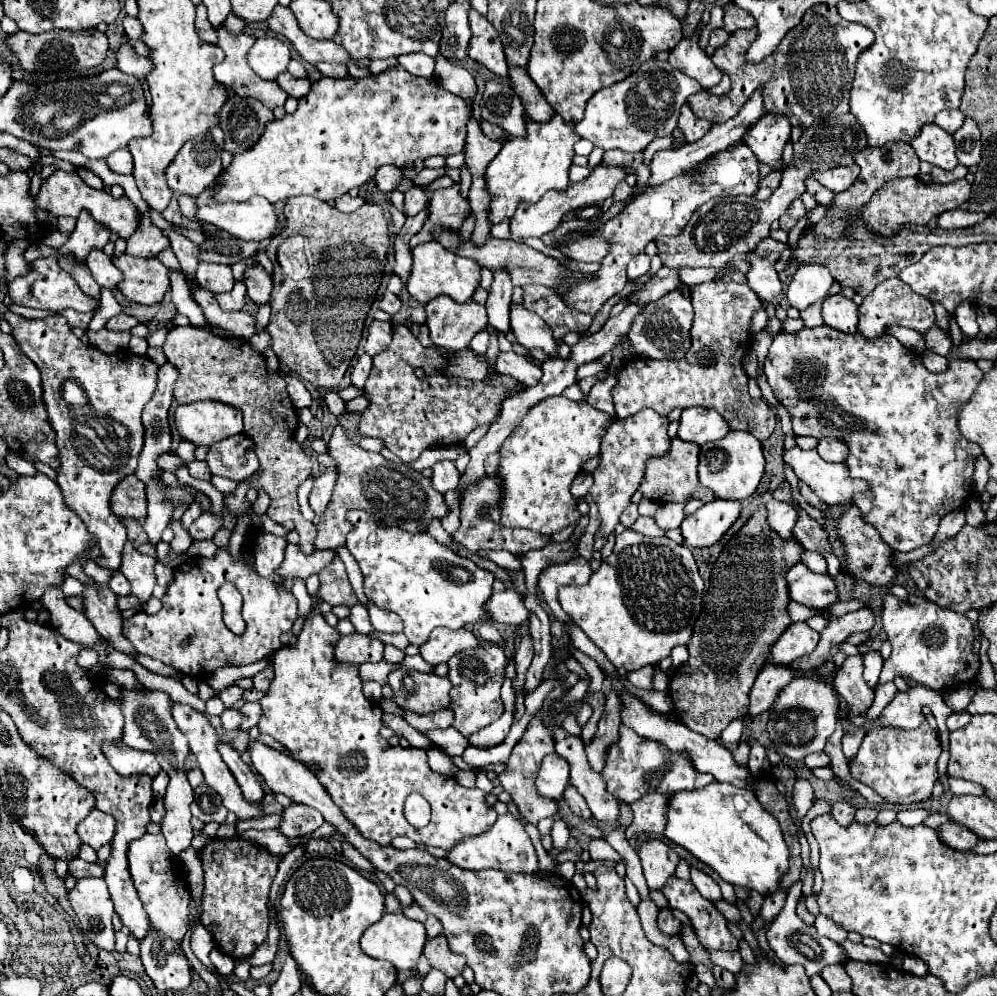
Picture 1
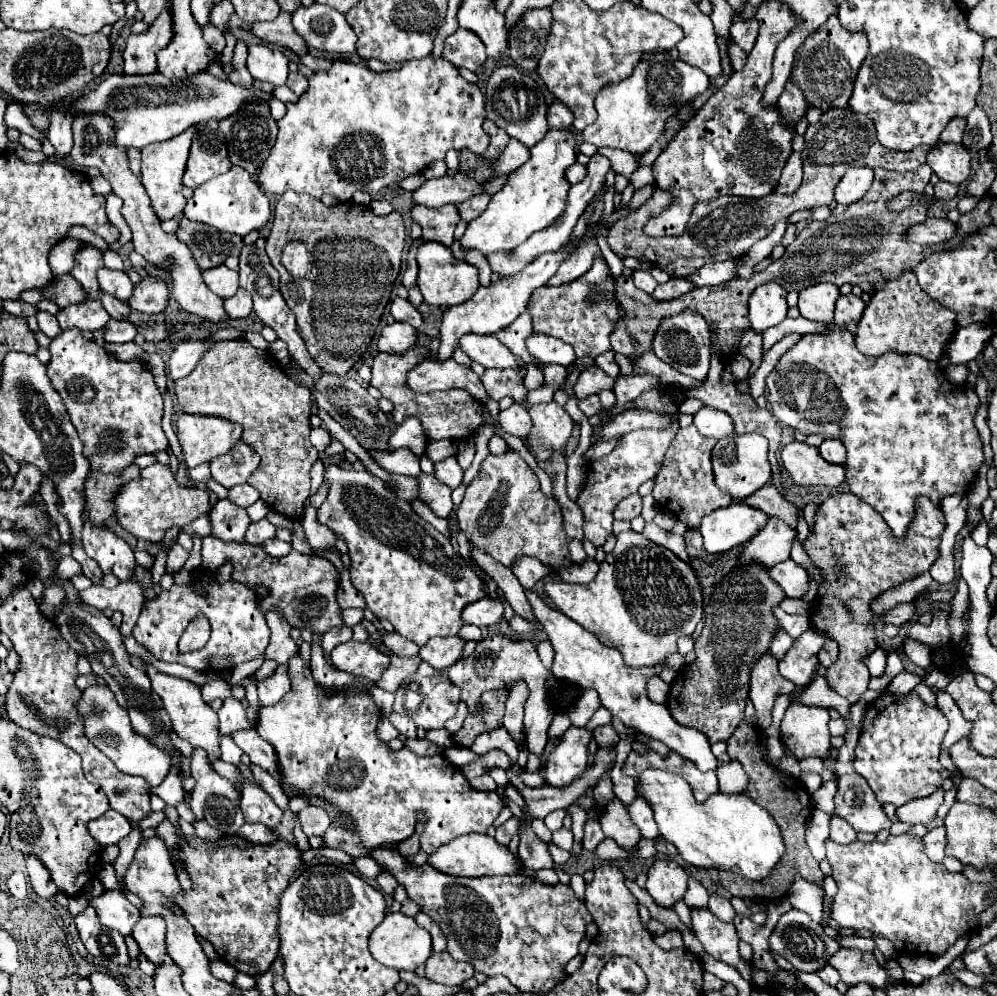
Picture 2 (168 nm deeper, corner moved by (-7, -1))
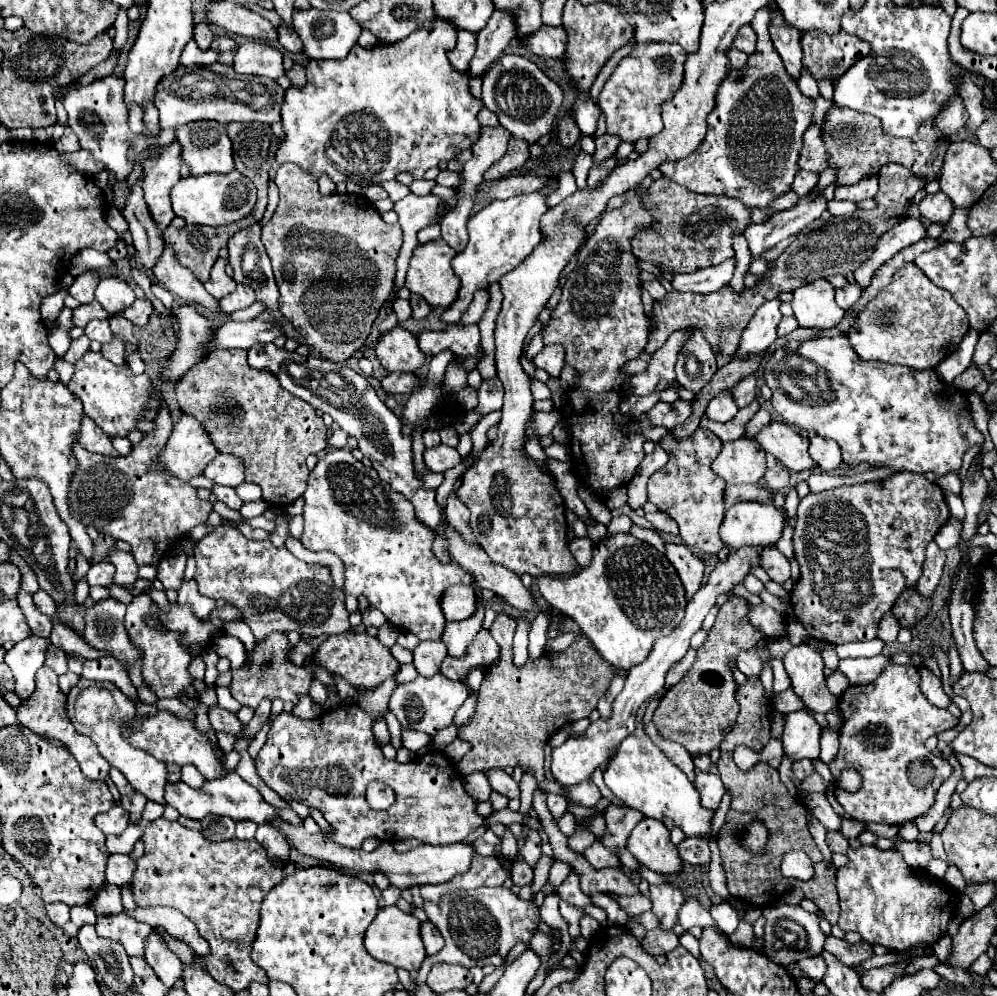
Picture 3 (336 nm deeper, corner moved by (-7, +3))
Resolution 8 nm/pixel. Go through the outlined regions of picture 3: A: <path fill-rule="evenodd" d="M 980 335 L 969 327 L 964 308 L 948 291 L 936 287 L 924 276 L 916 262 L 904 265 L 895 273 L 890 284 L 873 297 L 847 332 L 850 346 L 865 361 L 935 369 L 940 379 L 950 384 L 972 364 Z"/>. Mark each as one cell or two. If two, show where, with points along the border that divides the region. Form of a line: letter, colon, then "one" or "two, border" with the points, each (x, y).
A: two, border (970, 328), (956, 348), (935, 368)

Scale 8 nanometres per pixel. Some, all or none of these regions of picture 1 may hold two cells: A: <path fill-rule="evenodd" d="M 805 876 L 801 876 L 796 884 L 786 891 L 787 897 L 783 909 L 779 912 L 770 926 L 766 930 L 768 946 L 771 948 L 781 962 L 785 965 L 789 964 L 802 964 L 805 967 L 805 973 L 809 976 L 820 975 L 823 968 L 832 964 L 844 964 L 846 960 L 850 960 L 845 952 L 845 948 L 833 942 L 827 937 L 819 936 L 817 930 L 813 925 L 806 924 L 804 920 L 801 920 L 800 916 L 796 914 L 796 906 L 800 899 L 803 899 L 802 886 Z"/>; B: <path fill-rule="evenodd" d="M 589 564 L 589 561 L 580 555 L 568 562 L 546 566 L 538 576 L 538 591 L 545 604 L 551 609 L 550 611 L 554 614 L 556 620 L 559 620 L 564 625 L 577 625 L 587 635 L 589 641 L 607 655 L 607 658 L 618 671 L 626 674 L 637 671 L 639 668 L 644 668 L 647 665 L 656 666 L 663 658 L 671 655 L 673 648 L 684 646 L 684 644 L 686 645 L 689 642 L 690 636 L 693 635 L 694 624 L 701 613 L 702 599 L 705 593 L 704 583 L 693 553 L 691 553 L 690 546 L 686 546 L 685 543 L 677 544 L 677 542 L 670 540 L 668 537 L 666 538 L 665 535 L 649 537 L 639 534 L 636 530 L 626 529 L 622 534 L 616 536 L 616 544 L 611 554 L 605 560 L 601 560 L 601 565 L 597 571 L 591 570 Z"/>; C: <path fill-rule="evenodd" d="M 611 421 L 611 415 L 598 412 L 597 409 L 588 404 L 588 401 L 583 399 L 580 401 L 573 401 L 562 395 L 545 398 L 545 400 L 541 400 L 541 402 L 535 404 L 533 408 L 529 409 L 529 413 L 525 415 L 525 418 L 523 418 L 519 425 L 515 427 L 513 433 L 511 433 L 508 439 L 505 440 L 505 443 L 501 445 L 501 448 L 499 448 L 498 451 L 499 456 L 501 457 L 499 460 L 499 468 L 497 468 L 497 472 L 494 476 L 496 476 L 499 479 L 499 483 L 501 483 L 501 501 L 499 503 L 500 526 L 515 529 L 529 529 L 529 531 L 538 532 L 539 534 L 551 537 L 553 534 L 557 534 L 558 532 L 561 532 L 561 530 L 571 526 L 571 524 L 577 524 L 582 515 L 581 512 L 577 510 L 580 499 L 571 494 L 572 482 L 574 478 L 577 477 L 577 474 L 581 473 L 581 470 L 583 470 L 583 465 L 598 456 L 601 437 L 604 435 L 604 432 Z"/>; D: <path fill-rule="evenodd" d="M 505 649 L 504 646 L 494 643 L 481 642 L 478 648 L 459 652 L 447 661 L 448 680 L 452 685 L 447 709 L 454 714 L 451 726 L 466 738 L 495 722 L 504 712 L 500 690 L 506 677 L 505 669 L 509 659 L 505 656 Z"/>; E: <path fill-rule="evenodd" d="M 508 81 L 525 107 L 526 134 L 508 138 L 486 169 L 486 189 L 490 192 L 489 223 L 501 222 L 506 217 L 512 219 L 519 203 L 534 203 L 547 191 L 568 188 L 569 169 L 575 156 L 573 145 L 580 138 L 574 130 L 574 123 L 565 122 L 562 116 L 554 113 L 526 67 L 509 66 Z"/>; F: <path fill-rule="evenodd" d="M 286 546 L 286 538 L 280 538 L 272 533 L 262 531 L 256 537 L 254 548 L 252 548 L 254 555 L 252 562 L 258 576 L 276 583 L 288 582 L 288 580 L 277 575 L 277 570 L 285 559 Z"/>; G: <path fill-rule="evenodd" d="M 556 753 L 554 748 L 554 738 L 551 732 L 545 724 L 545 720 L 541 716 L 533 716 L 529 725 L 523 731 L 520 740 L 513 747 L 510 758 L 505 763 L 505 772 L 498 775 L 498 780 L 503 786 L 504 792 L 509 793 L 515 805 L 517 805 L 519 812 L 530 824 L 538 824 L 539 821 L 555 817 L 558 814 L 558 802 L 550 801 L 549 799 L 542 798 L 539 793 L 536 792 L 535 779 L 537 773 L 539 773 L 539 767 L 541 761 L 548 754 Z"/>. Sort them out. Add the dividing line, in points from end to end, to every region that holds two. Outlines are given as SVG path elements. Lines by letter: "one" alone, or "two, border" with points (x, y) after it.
A: one
B: two, border (593, 571), (588, 582), (584, 585), (564, 585), (557, 592), (560, 607), (574, 624)
C: one
D: one
E: two, border (553, 112), (552, 116), (545, 122), (526, 117)
F: one
G: one

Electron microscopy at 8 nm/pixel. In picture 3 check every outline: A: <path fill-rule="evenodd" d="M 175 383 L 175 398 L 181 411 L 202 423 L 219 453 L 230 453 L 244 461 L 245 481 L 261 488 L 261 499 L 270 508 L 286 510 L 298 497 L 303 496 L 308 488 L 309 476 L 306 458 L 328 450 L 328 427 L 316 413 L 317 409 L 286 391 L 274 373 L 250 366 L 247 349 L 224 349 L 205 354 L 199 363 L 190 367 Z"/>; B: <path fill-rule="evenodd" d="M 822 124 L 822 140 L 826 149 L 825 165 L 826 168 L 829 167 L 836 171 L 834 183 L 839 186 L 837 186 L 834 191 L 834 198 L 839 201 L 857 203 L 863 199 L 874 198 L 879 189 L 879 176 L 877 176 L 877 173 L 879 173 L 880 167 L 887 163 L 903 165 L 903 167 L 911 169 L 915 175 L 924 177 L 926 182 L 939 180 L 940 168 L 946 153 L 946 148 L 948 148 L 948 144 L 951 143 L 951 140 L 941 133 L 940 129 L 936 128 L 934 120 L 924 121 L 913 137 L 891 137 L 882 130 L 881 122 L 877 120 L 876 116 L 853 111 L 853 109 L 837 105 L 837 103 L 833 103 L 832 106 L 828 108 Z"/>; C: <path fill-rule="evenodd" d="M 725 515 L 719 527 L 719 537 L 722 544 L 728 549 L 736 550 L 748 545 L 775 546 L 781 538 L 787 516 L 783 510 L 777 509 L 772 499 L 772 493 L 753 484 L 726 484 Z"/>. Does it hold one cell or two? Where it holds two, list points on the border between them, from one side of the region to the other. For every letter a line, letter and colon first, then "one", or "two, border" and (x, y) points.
A: one
B: two, border (876, 174), (868, 173), (852, 184), (839, 186)
C: two, border (772, 504), (747, 500), (736, 502), (726, 509)

